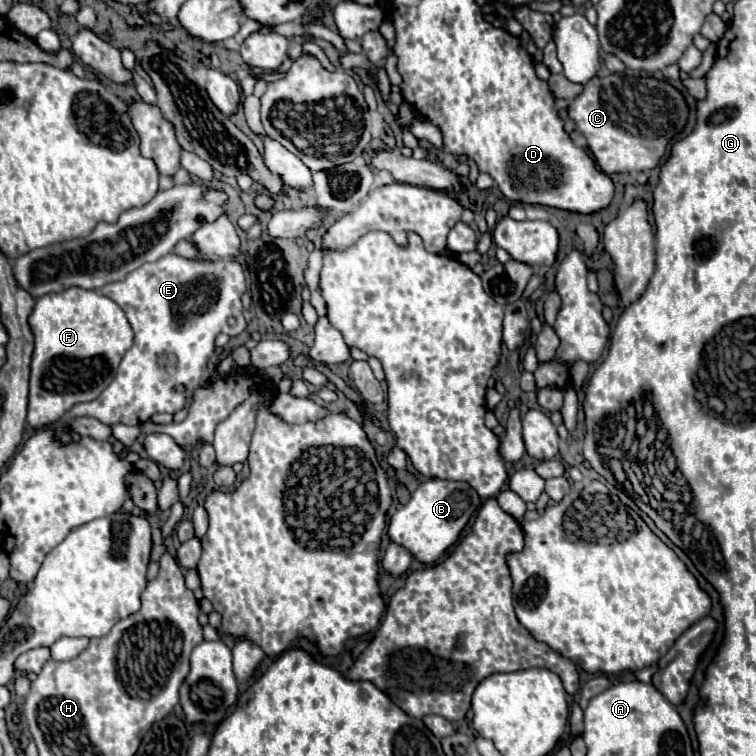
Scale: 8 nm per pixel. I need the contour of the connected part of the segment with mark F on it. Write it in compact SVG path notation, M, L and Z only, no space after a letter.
M67 288L61 294L47 294L35 300L33 312L29 316L29 326L35 336L35 346L33 346L33 356L31 356L29 404L27 404L25 422L33 430L49 428L75 404L95 400L115 378L117 366L123 354L133 344L133 330L125 318L125 312L111 298L103 296L97 290Z

